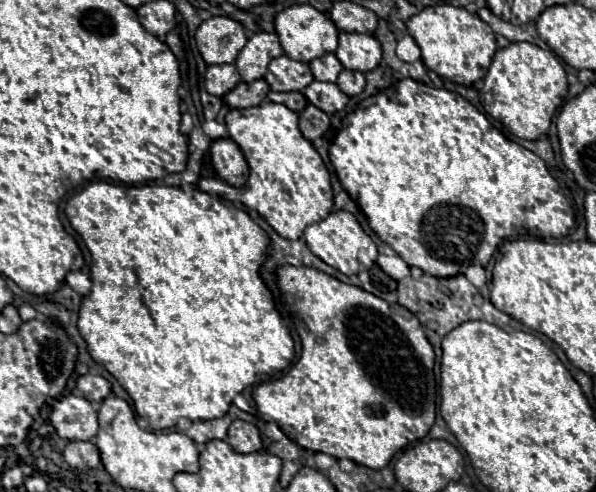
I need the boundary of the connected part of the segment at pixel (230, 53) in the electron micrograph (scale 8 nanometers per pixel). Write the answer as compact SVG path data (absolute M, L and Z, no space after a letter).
M213 16L197 28L195 42L207 64L225 64L235 62L247 44L247 32L239 22L227 16Z

